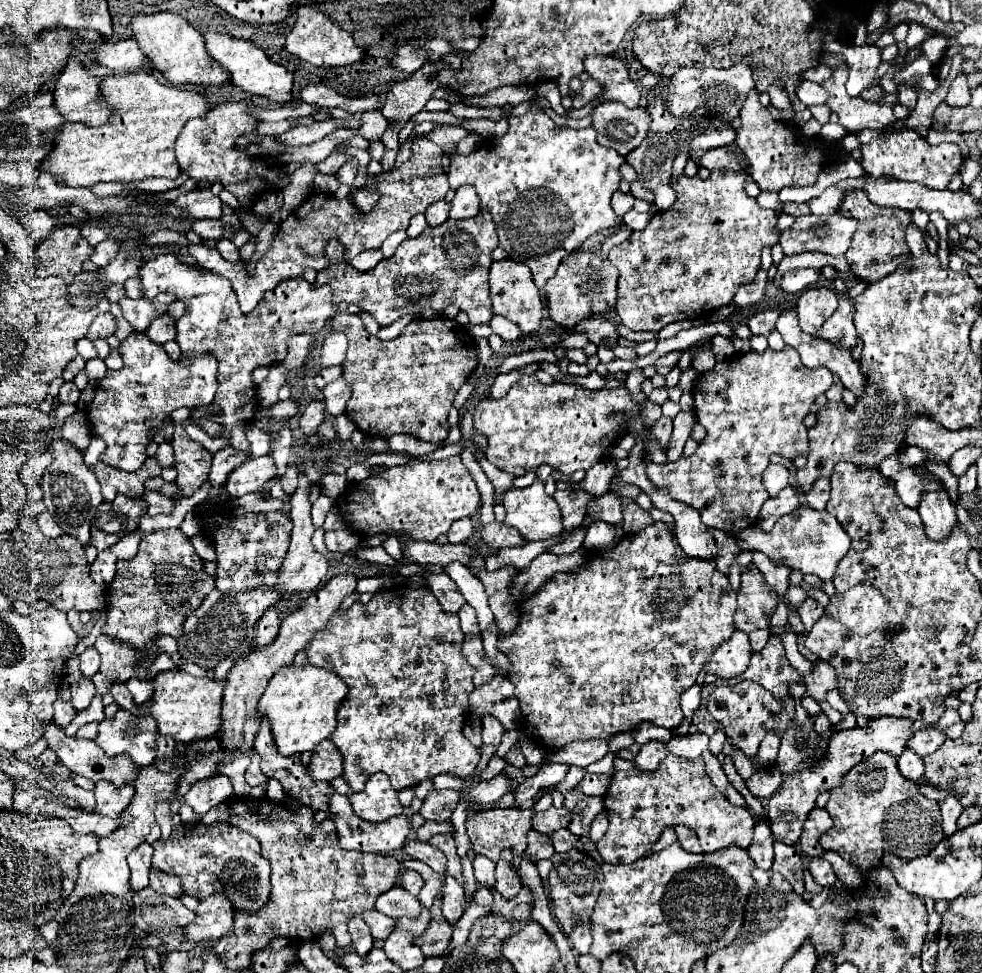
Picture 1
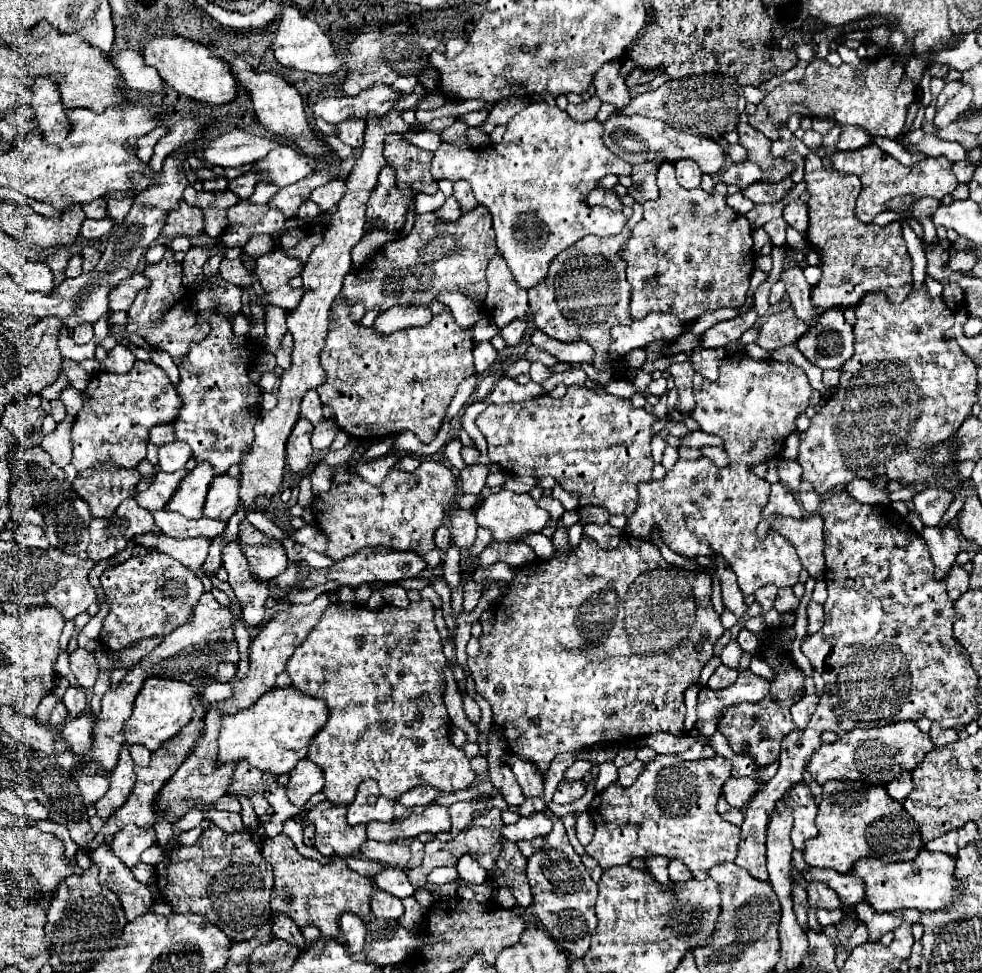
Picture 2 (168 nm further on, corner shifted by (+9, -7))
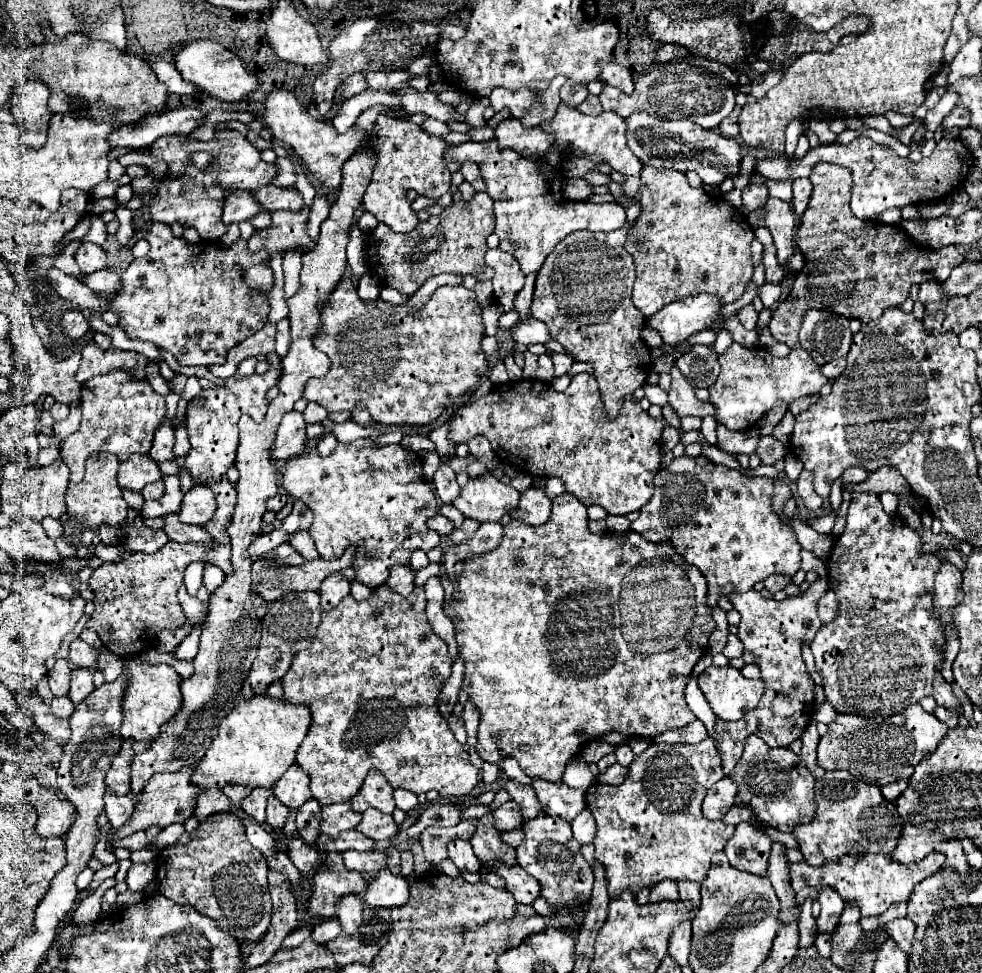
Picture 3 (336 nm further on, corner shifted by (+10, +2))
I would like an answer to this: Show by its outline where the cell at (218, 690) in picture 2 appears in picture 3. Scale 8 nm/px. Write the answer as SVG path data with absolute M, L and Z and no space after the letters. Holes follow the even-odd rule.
M253 696L251 700L237 698L231 714L221 720L219 734L211 742L207 754L197 764L191 782L203 792L211 788L223 790L227 784L251 788L273 788L285 770L295 764L295 754L307 736L311 712L305 706L291 706L283 700Z

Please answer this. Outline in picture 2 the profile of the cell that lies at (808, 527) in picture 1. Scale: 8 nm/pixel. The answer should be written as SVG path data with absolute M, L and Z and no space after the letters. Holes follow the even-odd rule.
M820 515L804 519L778 517L772 521L772 531L780 533L794 545L802 567L812 579L818 581L824 577L824 521Z

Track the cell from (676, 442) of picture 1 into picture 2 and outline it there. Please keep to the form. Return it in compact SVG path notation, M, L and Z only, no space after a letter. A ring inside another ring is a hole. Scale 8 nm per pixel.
M690 431L686 437L680 439L682 447L704 447L704 445L722 445L722 439L714 435L706 435L702 431Z

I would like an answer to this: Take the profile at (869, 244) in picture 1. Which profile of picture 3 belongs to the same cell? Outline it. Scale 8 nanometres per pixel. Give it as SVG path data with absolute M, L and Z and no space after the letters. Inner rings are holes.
M817 164L811 172L811 182L813 194L795 234L805 266L795 274L791 294L773 310L769 322L773 338L785 342L791 350L801 346L797 334L801 316L807 310L825 308L867 324L881 318L887 308L903 304L913 284L921 286L925 280L945 282L951 270L963 262L955 246L929 250L909 238L901 226L855 218L849 208L849 170L835 164Z

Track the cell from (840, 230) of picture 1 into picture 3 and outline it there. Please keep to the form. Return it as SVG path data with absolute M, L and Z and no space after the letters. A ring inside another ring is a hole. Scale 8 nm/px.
M751 304L745 306L745 308L741 308L739 310L739 320L741 320L741 324L747 330L755 330L755 326L757 326L757 312L755 312L755 308Z

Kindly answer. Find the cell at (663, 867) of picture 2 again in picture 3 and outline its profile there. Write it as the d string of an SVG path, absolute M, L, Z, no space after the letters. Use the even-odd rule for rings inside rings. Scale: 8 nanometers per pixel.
M661 880L659 884L655 884L649 892L649 902L663 902L663 900L679 900L679 892L677 892L677 882L675 880Z

